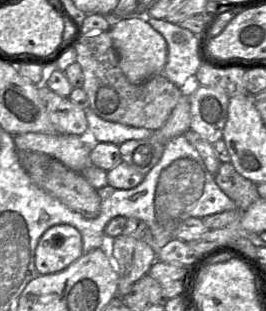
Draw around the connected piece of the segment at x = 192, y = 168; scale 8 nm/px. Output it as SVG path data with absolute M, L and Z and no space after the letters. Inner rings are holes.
M185 135L172 138L165 146L162 157L159 162L145 175L143 181L135 188L124 190L116 189L111 196L101 202L99 215L94 219L86 219L78 212L72 209L65 211L55 211L45 215L45 218L39 222L47 222L49 226L57 224L70 224L75 227L82 235L83 252L87 253L92 250L103 248L107 244L107 236L105 227L111 219L116 216L124 216L126 218L137 218L144 221L149 227L152 234L152 247L157 252L165 246L172 238L175 237L175 230L181 222L190 218L221 213L224 211L238 210L237 204L229 198L215 182L212 175L206 168L201 156L193 145L187 140Z

